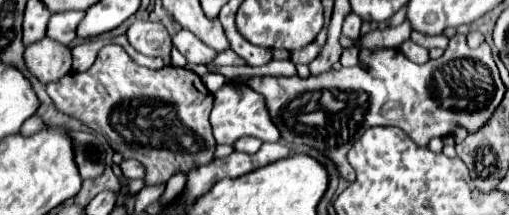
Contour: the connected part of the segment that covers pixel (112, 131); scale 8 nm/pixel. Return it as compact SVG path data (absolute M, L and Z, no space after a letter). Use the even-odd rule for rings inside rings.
M105 45L101 51L99 51L99 57L97 57L97 61L91 65L91 69L89 71L85 71L85 73L67 73L67 77L61 77L59 81L53 81L53 83L49 83L47 85L47 93L49 93L49 97L53 99L53 103L55 103L55 107L59 109L59 111L63 111L63 113L67 113L67 115L71 115L71 117L77 117L77 119L81 119L85 125L89 125L91 129L95 129L95 131L99 131L105 139L107 139L107 143L115 149L115 151L119 151L125 159L137 159L137 161L141 161L145 167L147 167L147 175L145 175L145 181L147 181L147 185L157 185L157 183L167 183L167 179L173 175L173 173L177 173L177 169L181 169L181 171L189 171L189 169L193 169L193 167L197 167L197 165L205 165L205 163L209 163L209 161L213 161L213 151L215 151L215 139L213 139L213 133L211 133L211 125L209 125L209 99L205 97L205 93L209 93L207 91L207 87L203 85L203 81L201 81L201 77L197 77L193 71L189 71L189 69L185 69L185 67L173 67L173 65L167 65L167 67L163 67L163 69L159 69L159 71L151 71L151 69L147 69L147 67L141 67L141 65L137 65L135 61L131 61L131 57L125 53L125 49L121 47L121 45ZM141 119L163 119L165 123L163 125L147 125L147 127L141 127Z

